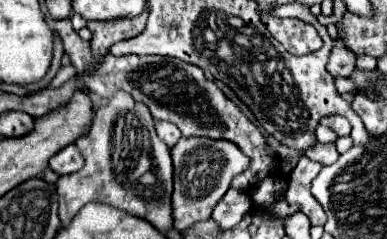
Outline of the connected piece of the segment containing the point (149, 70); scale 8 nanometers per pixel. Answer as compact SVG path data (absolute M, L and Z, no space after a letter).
M68 19L56 25L56 33L62 39L70 63L76 67L76 77L84 77L84 81L88 81L88 91L94 91L98 97L108 99L112 97L112 93L124 89L136 101L144 103L154 119L174 123L184 137L204 135L236 143L250 157L250 167L244 175L238 177L240 181L232 185L234 189L238 187L238 191L248 191L248 187L254 187L256 183L260 183L260 179L268 175L268 169L272 167L272 157L276 157L274 149L268 145L260 129L246 119L246 115L216 87L216 83L204 77L204 71L200 67L164 55L148 55L148 59L142 59L138 55L124 55L124 57L110 55L110 57L100 57L94 63L90 43L78 37Z

